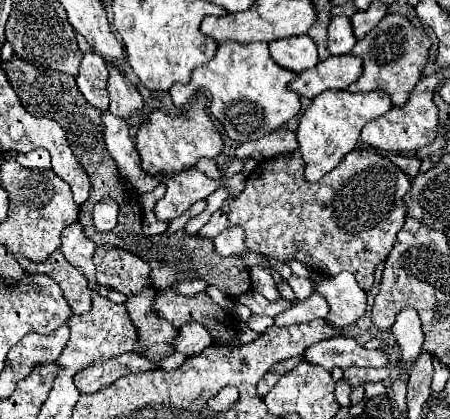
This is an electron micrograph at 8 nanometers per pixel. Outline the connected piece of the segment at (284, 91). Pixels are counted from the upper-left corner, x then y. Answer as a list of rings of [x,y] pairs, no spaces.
[[[223,42],[219,44],[215,58],[193,72],[191,82],[197,82],[201,90],[211,92],[211,114],[225,126],[225,132],[233,142],[243,144],[271,134],[299,114],[299,94],[289,90],[289,82],[295,78],[295,72],[273,62],[265,42]]]

